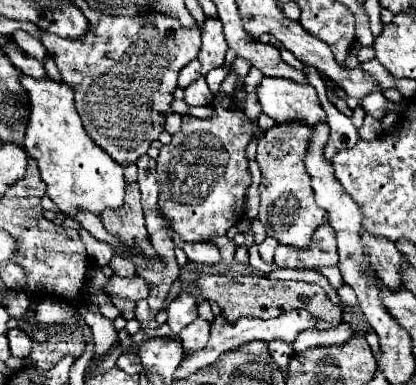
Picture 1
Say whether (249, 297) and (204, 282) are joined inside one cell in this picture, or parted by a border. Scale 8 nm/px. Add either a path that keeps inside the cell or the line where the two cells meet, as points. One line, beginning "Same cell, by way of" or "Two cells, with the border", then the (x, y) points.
Same cell, by way of (223, 290)

